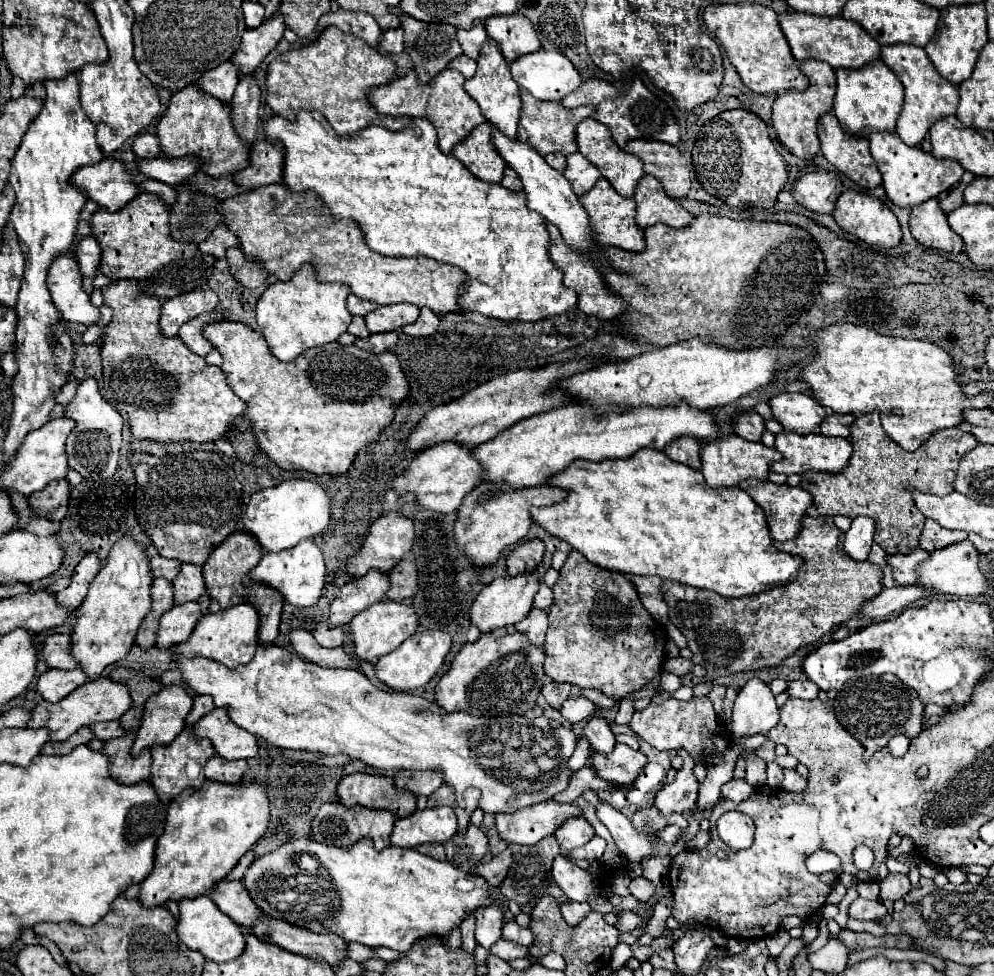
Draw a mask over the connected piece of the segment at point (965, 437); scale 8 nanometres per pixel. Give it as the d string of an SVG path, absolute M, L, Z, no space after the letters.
M864 414L850 426L850 442L854 446L850 464L840 472L840 476L830 476L826 472L804 472L802 488L814 498L814 504L806 515L816 516L870 516L876 520L874 542L884 548L886 554L910 554L918 548L920 534L924 528L924 516L916 510L910 488L930 494L950 494L954 492L954 480L958 474L958 464L966 452L978 446L978 440L960 428L950 428L946 432L936 432L934 438L926 440L916 452L900 448L882 428L880 414Z

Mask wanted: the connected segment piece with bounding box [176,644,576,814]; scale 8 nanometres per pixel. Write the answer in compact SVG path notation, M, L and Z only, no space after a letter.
M266 644L256 650L254 660L246 666L226 668L220 662L206 658L180 658L176 660L184 682L196 690L196 694L214 696L216 706L226 706L234 724L248 732L268 740L268 744L292 750L312 750L322 754L348 754L378 770L436 770L442 768L444 782L452 784L458 794L474 786L482 792L480 808L490 814L516 812L520 808L550 800L554 794L566 788L572 770L566 760L576 748L576 736L562 724L554 724L546 716L528 720L524 716L506 716L494 720L474 718L466 712L448 714L436 702L408 694L390 692L374 686L358 670L322 668L306 662L296 652L290 652L276 644Z

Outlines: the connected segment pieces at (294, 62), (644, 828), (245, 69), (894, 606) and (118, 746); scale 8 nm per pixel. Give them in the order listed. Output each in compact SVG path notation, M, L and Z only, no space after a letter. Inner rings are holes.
M328 26L320 34L320 40L300 50L290 50L278 56L268 66L266 102L270 104L274 114L292 122L296 120L296 114L300 110L318 110L326 116L334 132L340 136L354 136L374 124L398 132L410 128L414 124L412 118L382 116L368 100L368 92L372 88L390 84L394 78L396 78L396 64L388 56L382 56L378 50L370 48L364 40L346 36L338 28Z
M648 806L648 808L642 808L642 810L636 810L634 816L630 818L632 826L636 832L640 834L646 834L646 836L654 836L658 838L658 832L670 824L676 824L680 828L686 828L688 822L684 820L682 814L670 814L670 816L664 816L656 806Z
M278 10L270 20L264 20L258 28L246 30L236 56L232 58L240 66L240 74L250 74L258 68L268 52L274 50L284 34L284 16Z
M894 586L894 588L884 588L876 598L868 600L862 606L862 618L874 618L874 620L884 620L884 616L890 616L920 598L930 598L934 596L932 592L924 590L922 586Z
M126 732L120 738L106 740L104 750L108 756L112 756L110 776L122 784L136 784L150 778L150 766L152 766L152 754L150 748L144 750L140 756L132 756L130 748L134 744L136 732Z

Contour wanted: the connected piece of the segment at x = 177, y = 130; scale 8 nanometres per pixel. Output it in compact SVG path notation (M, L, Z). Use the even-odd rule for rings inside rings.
M186 86L172 94L168 110L156 126L156 134L166 156L178 158L196 154L206 164L204 170L210 176L224 176L250 166L250 144L236 134L230 104L206 94L198 86Z

